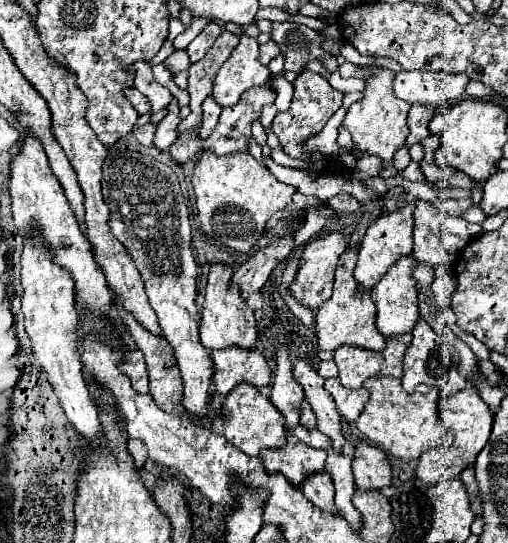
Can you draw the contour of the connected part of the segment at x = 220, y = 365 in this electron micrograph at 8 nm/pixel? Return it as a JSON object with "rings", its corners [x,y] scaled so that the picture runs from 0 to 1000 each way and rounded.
{"rings":[[[453,637],[445,645],[421,645],[421,700],[425,726],[445,729],[469,703],[492,703],[500,711],[524,711],[531,703],[531,674],[512,641],[476,645]]]}

